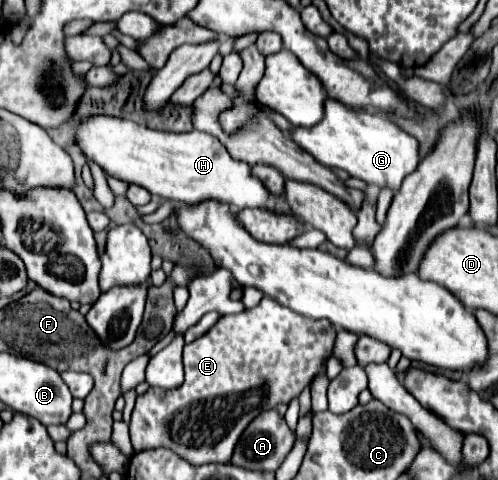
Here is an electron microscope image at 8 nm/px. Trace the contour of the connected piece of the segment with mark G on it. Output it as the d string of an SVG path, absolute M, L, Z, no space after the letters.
M328 100L324 104L324 120L312 128L292 128L290 138L324 166L342 168L352 178L364 180L368 186L390 188L392 192L400 190L404 176L412 174L420 164L418 140L384 116L348 112L338 100Z

